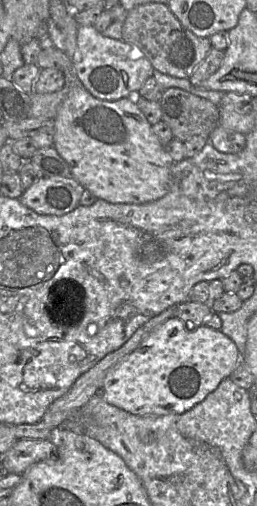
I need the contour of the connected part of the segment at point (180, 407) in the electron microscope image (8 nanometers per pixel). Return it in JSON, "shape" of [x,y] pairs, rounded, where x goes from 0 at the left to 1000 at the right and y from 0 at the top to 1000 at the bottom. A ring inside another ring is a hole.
{"shape":[[[665,626],[584,656],[514,698],[416,737],[381,781],[416,796],[537,822],[704,818],[790,792],[868,749],[899,741],[934,713],[926,686],[860,652],[743,642]]]}

